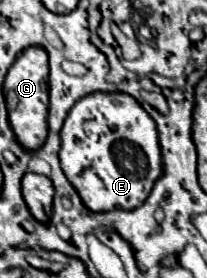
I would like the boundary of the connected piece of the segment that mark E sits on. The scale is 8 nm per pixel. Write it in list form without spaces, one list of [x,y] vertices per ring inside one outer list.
[[[92,92],[80,98],[70,108],[60,138],[62,138],[60,148],[62,170],[70,180],[70,184],[76,188],[82,204],[92,212],[108,212],[114,208],[134,210],[148,198],[148,190],[154,186],[156,178],[160,178],[162,154],[158,144],[156,122],[138,104],[138,100],[126,92]]]

